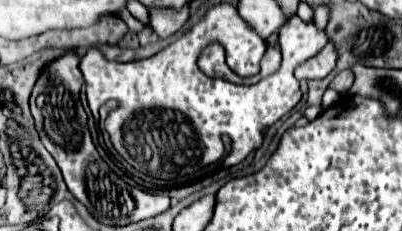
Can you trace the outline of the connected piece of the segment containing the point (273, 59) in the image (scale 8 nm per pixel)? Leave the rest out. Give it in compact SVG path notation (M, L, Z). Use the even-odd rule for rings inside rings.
M268 48L266 54L264 54L264 58L262 58L262 72L256 74L256 76L252 76L252 78L244 78L244 82L240 82L240 84L256 84L258 80L274 74L280 66L281 59L280 48Z

